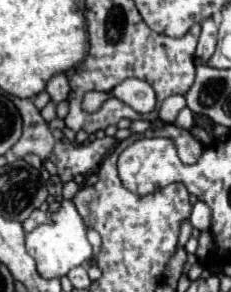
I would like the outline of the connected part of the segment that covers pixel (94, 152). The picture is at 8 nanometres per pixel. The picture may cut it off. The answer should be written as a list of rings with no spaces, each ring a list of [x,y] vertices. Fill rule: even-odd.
[[[105,136],[103,140],[93,140],[89,144],[73,146],[67,138],[57,140],[55,148],[49,156],[49,160],[57,166],[57,174],[63,182],[73,180],[77,174],[89,174],[93,172],[101,160],[107,156],[107,152],[113,150],[117,140],[113,136]]]

